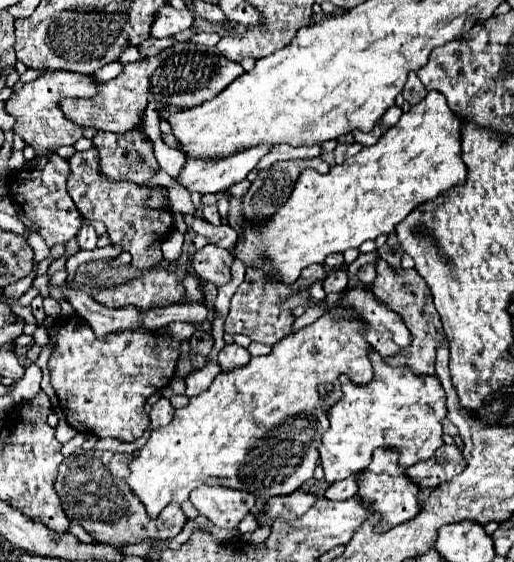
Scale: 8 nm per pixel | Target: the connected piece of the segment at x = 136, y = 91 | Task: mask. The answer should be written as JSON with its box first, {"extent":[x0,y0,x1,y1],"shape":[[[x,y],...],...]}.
{"extent":[59,43,243,133],"shape":[[[177,43],[173,49],[167,49],[155,57],[141,59],[123,67],[123,71],[99,85],[95,97],[89,99],[61,99],[59,107],[73,123],[81,127],[93,127],[113,133],[123,133],[139,127],[139,113],[149,101],[179,105],[183,109],[201,105],[203,101],[219,95],[229,83],[233,83],[239,75],[243,75],[243,67],[235,61],[225,59],[221,53],[201,53],[201,49],[193,43]]]}

